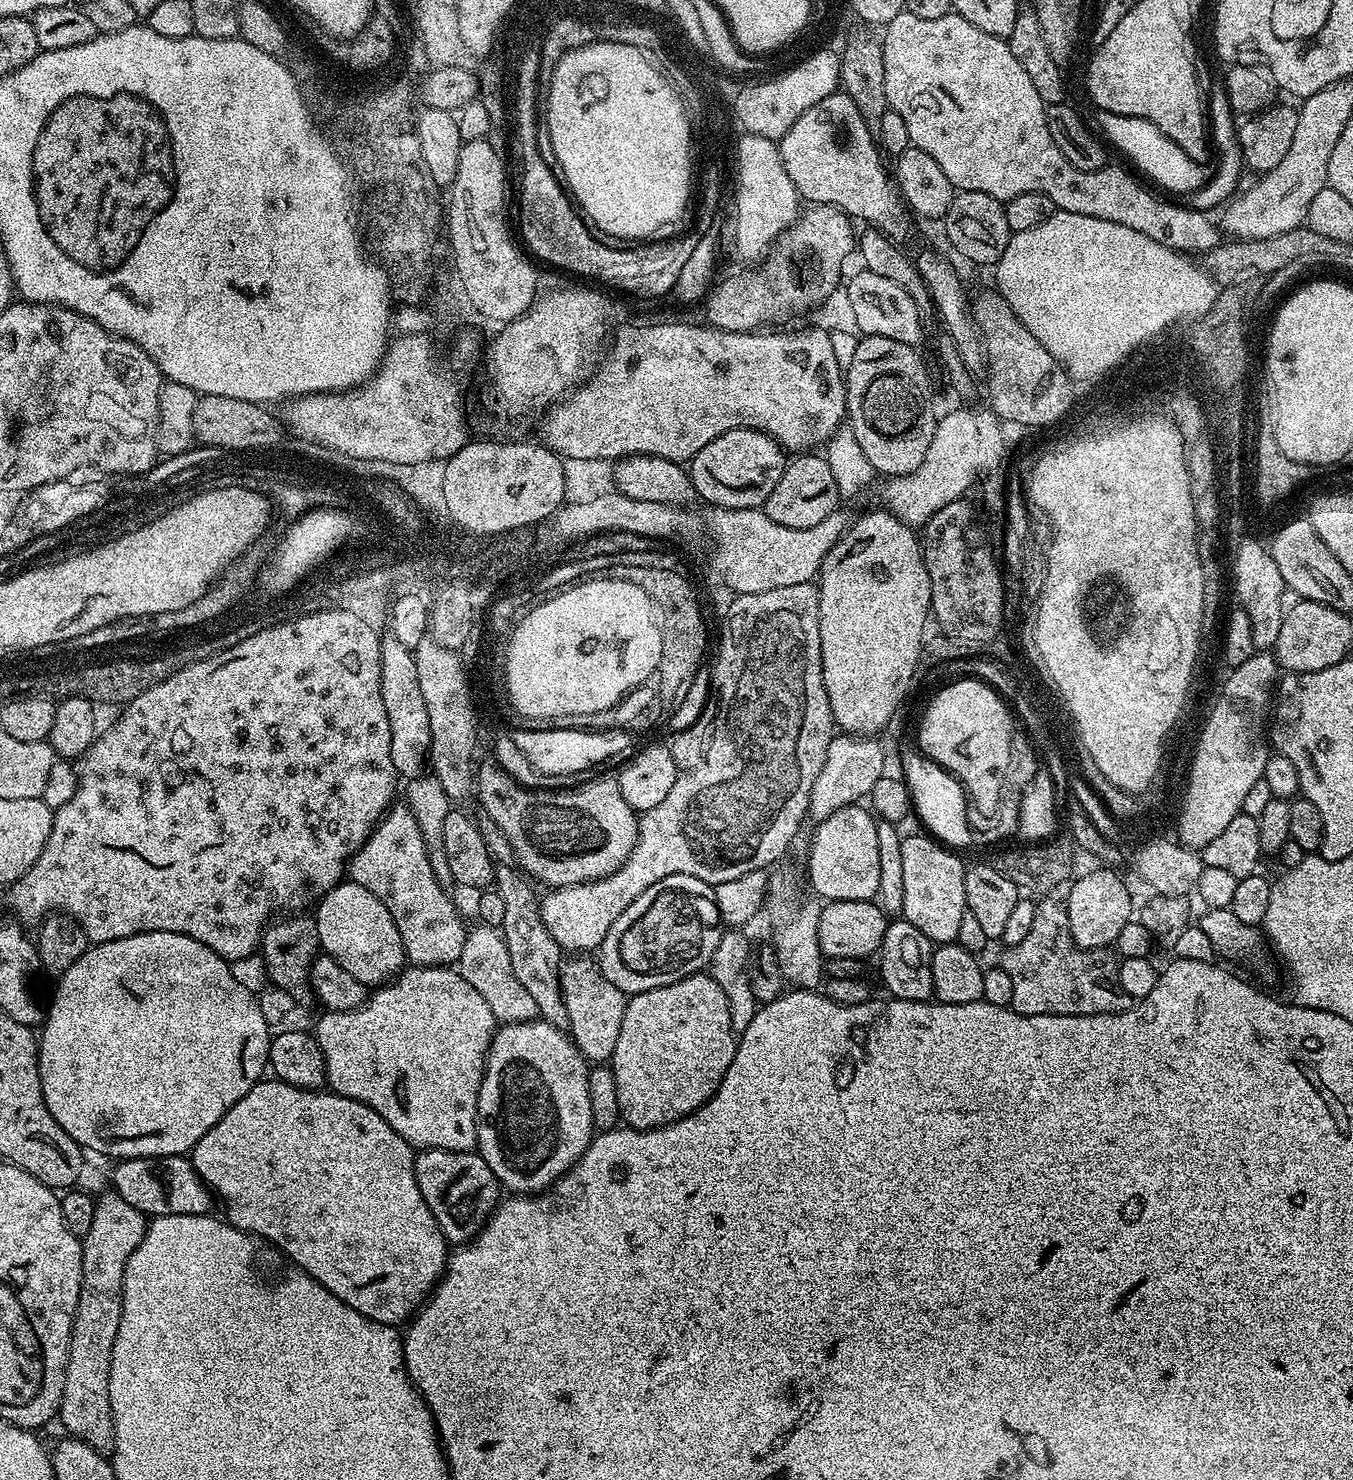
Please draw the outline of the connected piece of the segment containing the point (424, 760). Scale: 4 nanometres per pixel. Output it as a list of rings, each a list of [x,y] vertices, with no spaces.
[[[390,634],[380,642],[380,689],[386,718],[390,718],[390,758],[394,758],[396,775],[405,781],[414,780],[425,771],[430,760],[430,714],[426,714],[426,701],[418,686],[415,651],[402,646]]]

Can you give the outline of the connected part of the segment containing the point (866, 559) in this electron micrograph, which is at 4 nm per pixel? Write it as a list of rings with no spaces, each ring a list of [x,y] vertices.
[[[887,510],[880,512],[868,512],[851,521],[848,531],[843,532],[838,542],[826,554],[824,561],[820,563],[820,575],[818,577],[818,603],[820,605],[820,657],[822,658],[822,678],[824,689],[830,702],[832,719],[835,727],[841,733],[854,736],[875,737],[892,720],[892,715],[900,708],[912,679],[916,676],[916,668],[921,667],[920,650],[924,646],[926,631],[924,623],[929,623],[930,609],[932,606],[932,591],[930,590],[930,574],[926,574],[924,554],[920,546],[917,533],[908,525],[903,524],[897,516],[893,516]]]

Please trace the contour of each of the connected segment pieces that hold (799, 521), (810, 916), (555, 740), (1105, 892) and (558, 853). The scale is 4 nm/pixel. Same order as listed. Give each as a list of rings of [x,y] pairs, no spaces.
[[[796,454],[785,463],[782,478],[778,478],[774,490],[770,490],[762,510],[770,519],[778,522],[778,526],[809,528],[837,511],[839,504],[836,503],[841,503],[841,500],[838,485],[825,457],[820,454]]]
[[[777,867],[769,873],[766,914],[772,926],[772,945],[778,954],[785,983],[796,990],[817,989],[824,978],[821,947],[818,946],[819,907],[804,902],[798,890],[798,880],[788,868]]]
[[[571,726],[558,730],[514,730],[520,752],[528,754],[532,760],[532,776],[536,780],[556,780],[556,776],[574,776],[583,770],[594,770],[598,765],[624,753],[634,742],[635,737],[622,730],[614,732],[575,731]]]
[[[1096,866],[1093,872],[1080,877],[1077,875],[1071,881],[1072,889],[1066,897],[1068,925],[1078,947],[1108,948],[1115,945],[1118,934],[1122,934],[1122,926],[1126,926],[1133,919],[1132,896],[1118,873],[1120,872],[1108,866]]]
[[[489,762],[475,769],[474,792],[478,800],[480,796],[483,815],[494,818],[498,830],[510,838],[516,864],[552,890],[599,880],[619,868],[636,845],[638,813],[622,798],[616,778],[593,778],[577,788],[537,790],[524,787],[502,765]]]

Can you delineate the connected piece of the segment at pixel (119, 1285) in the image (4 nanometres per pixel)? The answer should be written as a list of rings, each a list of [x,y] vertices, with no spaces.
[[[105,1192],[104,1197],[96,1200],[94,1223],[82,1238],[82,1290],[72,1327],[58,1420],[64,1423],[68,1431],[65,1433],[71,1439],[86,1442],[86,1446],[96,1452],[108,1454],[114,1446],[110,1362],[122,1314],[126,1262],[130,1262],[130,1254],[134,1254],[134,1250],[138,1250],[138,1242],[142,1242],[146,1217],[143,1212],[134,1210],[130,1202],[122,1202],[115,1192]]]

